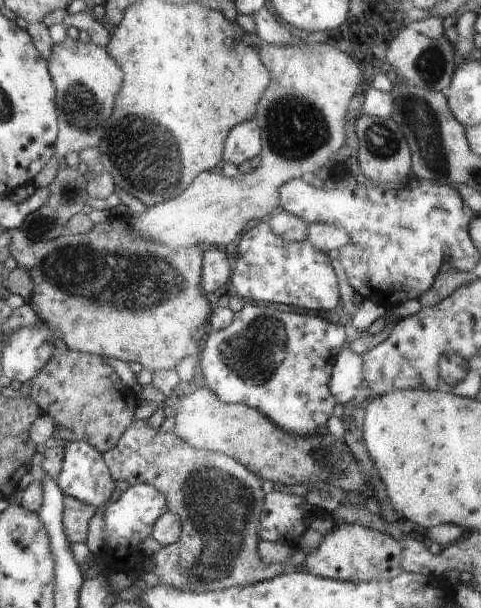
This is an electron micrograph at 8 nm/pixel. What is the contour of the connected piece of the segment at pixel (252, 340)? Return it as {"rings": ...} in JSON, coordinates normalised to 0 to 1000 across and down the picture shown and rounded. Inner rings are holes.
{"rings":[[[511,495],[505,507],[486,515],[478,536],[439,544],[414,566],[416,618],[424,637],[443,645],[457,661],[503,661],[541,674],[570,697],[595,704],[599,711],[628,717],[669,717],[678,714],[678,694],[692,684],[690,674],[699,663],[682,627],[699,587],[719,566],[713,533],[692,533],[649,516],[590,513]]]}

